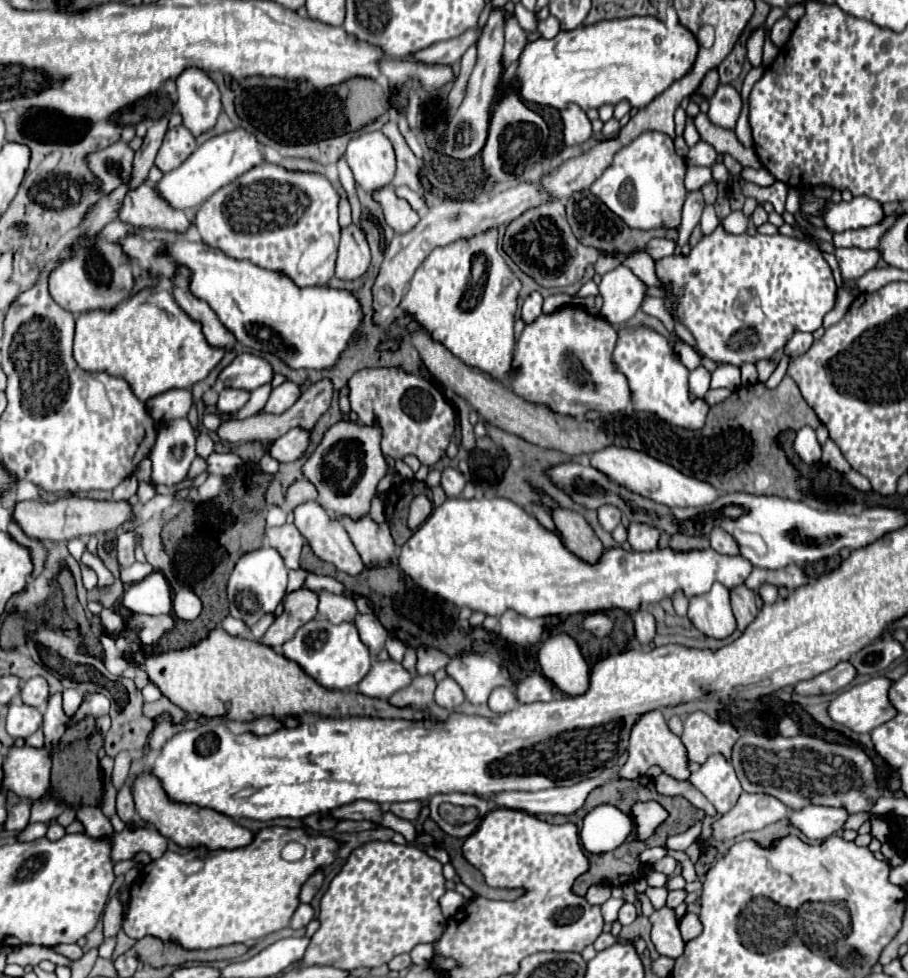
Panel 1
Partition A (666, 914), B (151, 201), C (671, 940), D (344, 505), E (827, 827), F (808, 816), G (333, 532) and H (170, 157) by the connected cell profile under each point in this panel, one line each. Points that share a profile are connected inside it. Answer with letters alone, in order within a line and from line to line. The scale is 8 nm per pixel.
A C
B
D
E F
G
H

